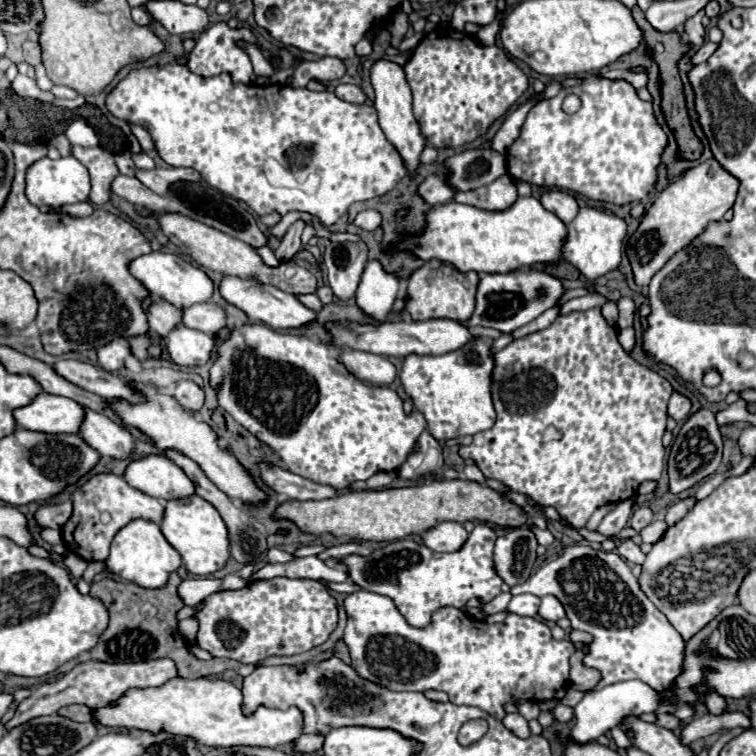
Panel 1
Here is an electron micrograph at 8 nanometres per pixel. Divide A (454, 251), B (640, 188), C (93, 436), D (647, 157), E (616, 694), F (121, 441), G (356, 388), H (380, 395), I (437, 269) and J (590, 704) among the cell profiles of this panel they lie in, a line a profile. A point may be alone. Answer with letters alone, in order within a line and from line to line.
A
B D
C F
E J
G H
I

